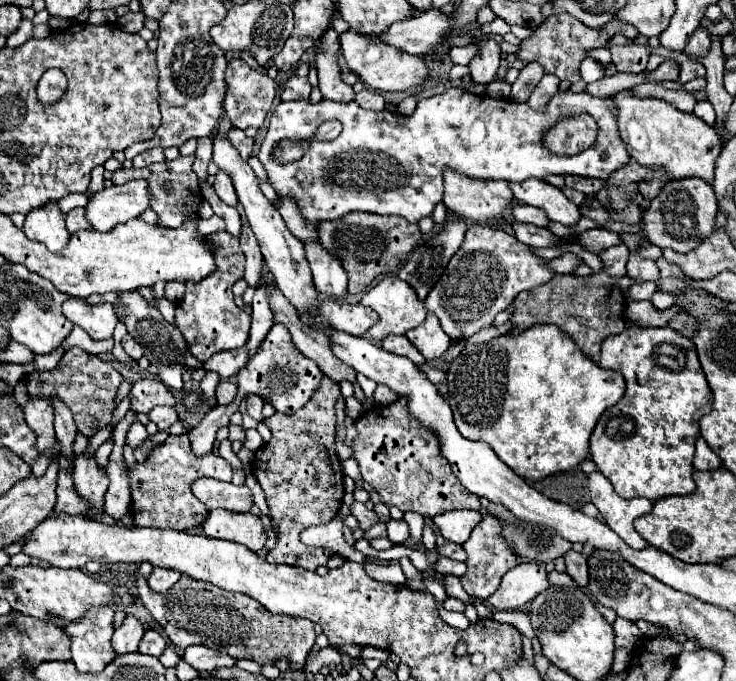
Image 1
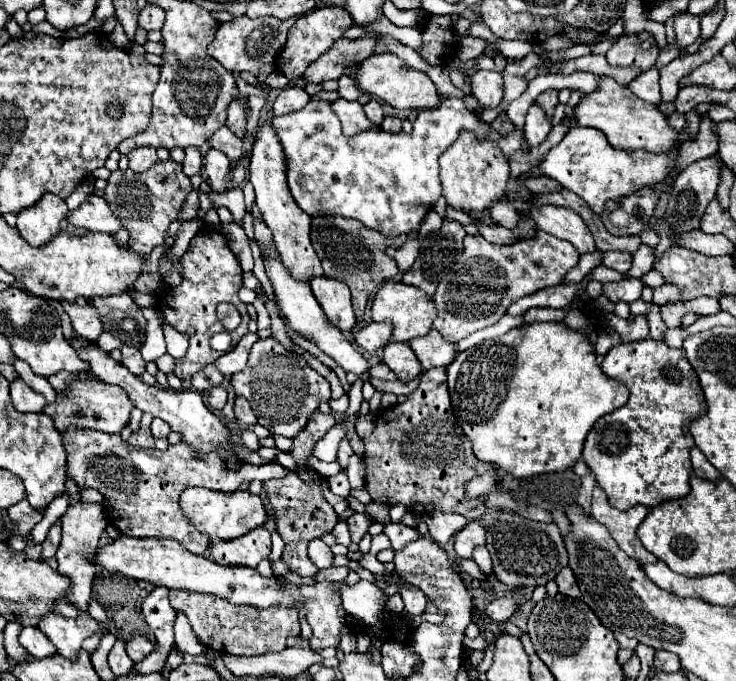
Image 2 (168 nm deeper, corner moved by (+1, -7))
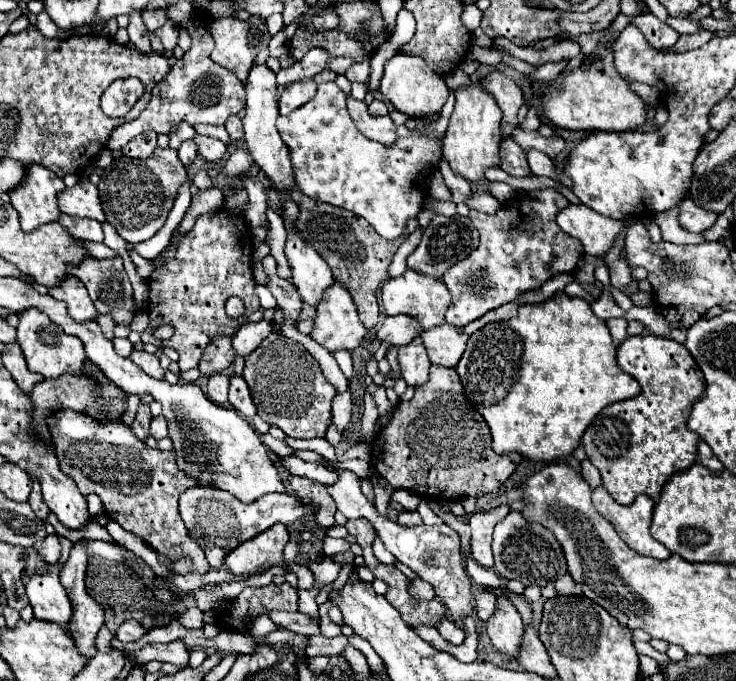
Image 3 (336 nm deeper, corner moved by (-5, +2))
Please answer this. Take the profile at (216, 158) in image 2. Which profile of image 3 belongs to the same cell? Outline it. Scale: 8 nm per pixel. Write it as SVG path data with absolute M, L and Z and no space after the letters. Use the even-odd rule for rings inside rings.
M196 135L194 141L198 145L198 153L204 159L208 159L208 161L222 161L226 151L228 151L228 147L222 141L216 141L212 137L200 137L200 135Z

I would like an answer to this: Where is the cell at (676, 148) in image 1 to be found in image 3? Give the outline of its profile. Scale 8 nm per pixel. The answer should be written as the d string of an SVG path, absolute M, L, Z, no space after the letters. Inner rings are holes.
M600 45L594 53L594 61L580 65L568 75L560 75L552 85L546 85L542 107L544 117L560 129L572 131L630 131L648 123L648 105L638 97L626 79L622 79L614 67L612 49Z

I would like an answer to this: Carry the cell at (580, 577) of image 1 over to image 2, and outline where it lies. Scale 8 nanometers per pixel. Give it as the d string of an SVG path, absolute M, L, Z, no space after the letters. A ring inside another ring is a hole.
M564 568L558 576L556 576L556 584L558 584L558 592L570 598L580 598L580 590L576 584L576 578L572 574L570 568Z

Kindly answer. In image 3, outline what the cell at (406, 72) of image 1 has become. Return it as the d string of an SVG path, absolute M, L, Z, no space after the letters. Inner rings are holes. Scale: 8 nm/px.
M396 53L384 65L384 75L380 79L380 91L384 97L388 97L394 103L398 111L408 113L414 119L440 113L440 109L444 107L448 99L448 87L444 83L444 77L434 73L422 57L412 57L406 53Z

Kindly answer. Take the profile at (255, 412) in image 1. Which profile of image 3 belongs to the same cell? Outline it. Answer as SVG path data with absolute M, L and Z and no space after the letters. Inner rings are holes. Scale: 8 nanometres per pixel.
M238 375L230 377L230 403L246 419L252 419L256 415L256 405L254 405L254 401L250 397L248 385L244 383L244 377L238 377Z

